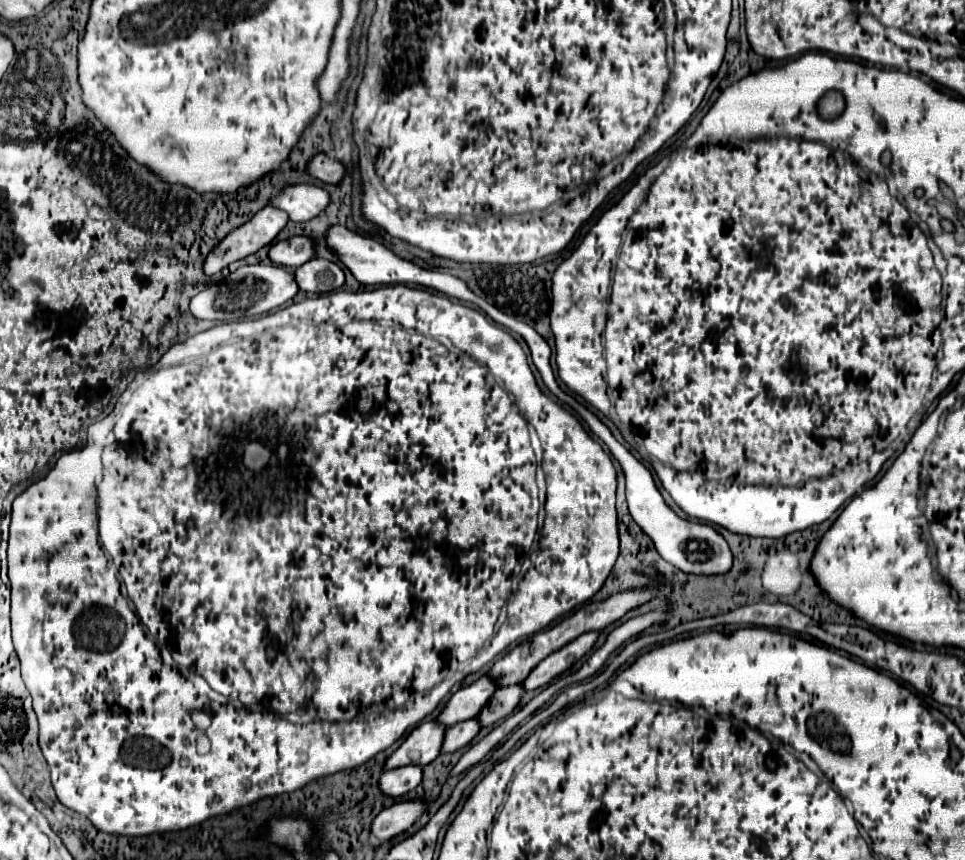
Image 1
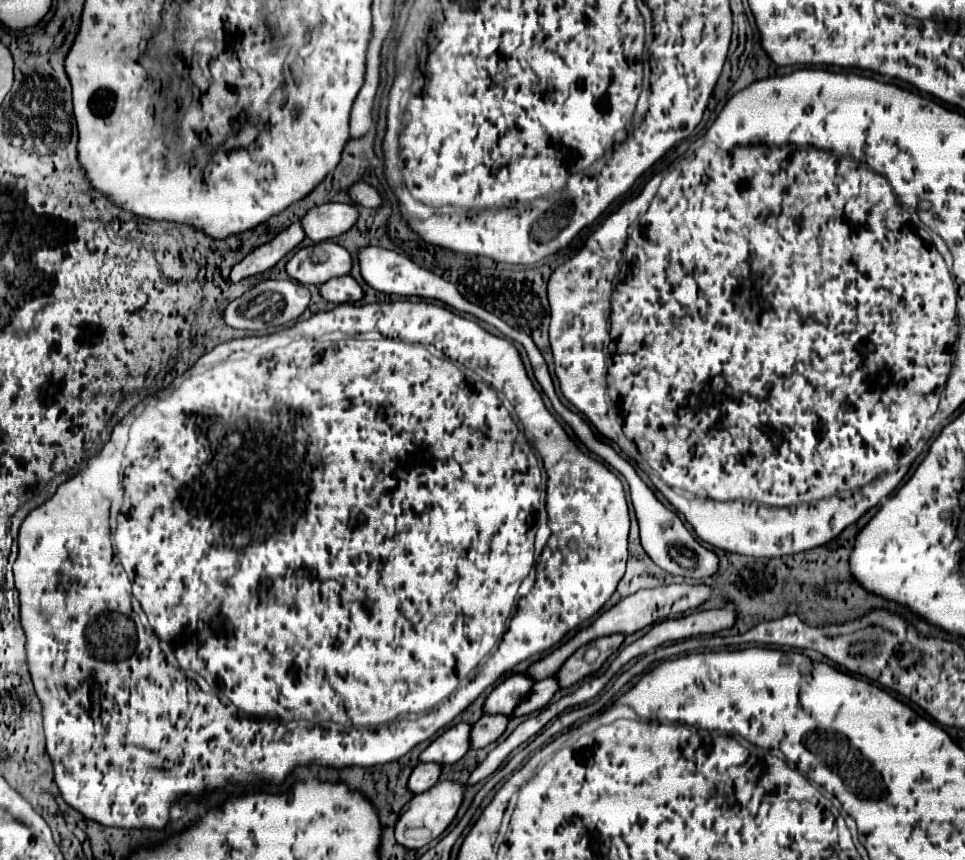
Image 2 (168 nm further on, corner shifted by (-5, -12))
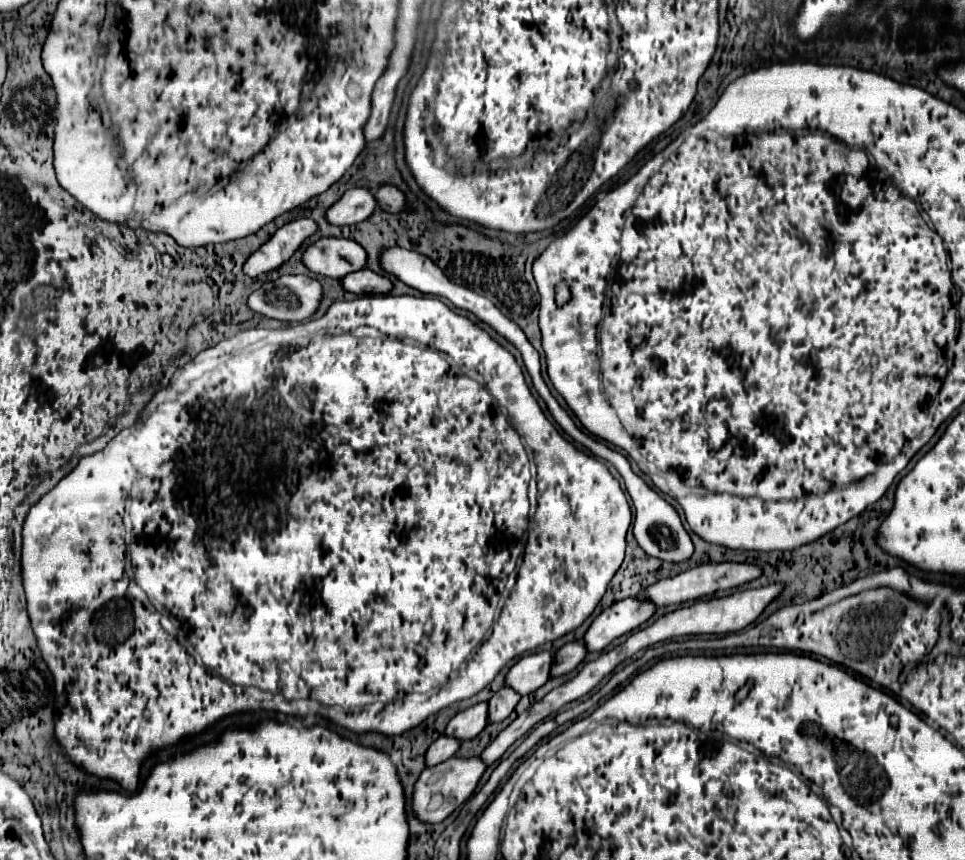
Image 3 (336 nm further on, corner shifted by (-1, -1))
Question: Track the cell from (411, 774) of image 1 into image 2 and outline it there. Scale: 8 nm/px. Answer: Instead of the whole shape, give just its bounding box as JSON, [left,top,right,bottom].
[407,763,441,795]

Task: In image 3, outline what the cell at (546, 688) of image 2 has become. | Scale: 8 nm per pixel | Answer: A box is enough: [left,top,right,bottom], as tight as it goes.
[551,642,587,676]

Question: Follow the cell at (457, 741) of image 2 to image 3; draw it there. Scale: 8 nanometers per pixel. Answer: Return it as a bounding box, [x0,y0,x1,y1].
[445,702,489,740]

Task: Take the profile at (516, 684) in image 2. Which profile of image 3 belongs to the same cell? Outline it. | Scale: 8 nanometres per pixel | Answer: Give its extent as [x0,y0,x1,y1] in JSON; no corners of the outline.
[507,652,553,696]

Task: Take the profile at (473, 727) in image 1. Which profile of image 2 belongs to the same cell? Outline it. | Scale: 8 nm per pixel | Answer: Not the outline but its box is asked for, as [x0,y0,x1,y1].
[471,715,509,749]

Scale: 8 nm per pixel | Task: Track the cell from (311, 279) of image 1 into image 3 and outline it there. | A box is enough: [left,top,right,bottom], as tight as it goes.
[343,268,393,294]

